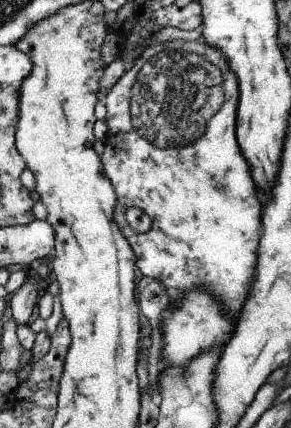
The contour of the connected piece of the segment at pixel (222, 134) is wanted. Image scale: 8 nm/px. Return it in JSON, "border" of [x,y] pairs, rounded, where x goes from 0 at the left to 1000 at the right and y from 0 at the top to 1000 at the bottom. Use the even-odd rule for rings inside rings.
{"border":[[[595,91],[584,98],[567,98],[570,107],[577,100],[598,103],[598,112],[619,112],[619,117],[639,117],[639,121],[670,121],[674,126],[691,126],[756,164],[759,168],[759,203],[770,222],[770,238],[756,245],[756,252],[732,266],[704,287],[704,306],[694,311],[684,325],[674,325],[660,336],[632,339],[625,346],[591,346],[577,343],[570,348],[546,348],[515,336],[505,327],[485,325],[481,318],[467,313],[467,306],[450,297],[447,290],[447,266],[440,266],[440,210],[454,201],[454,187],[460,187],[460,173],[474,168],[488,147],[502,140],[495,136],[495,124],[502,117],[481,121],[481,131],[467,133],[454,150],[402,182],[392,187],[388,199],[364,213],[361,222],[361,269],[351,280],[361,283],[368,294],[364,318],[357,318],[354,334],[354,357],[340,364],[347,374],[347,386],[354,393],[354,404],[364,416],[378,423],[395,449],[399,477],[392,488],[388,512],[426,549],[433,565],[440,565],[443,577],[454,582],[464,619],[474,631],[481,631],[488,645],[515,645],[515,650],[536,650],[553,664],[564,666],[574,689],[581,694],[584,715],[598,715],[601,706],[639,682],[656,680],[667,671],[687,671],[691,680],[708,680],[718,694],[729,694],[749,710],[753,717],[784,734],[804,734],[825,724],[845,687],[852,687],[852,668],[866,659],[866,640],[873,640],[873,617],[880,617],[880,575],[887,575],[887,537],[893,537],[893,477],[880,472],[873,463],[873,430],[866,430],[866,418],[859,416],[856,388],[838,367],[828,362],[811,320],[808,320],[808,294],[811,294],[811,250],[818,234],[818,199],[811,175],[787,161],[780,145],[773,143],[770,129],[739,112],[718,110],[708,100],[694,100],[691,93],[670,93],[653,98],[636,98],[625,91]],[[436,486],[481,488],[515,514],[512,535],[491,544],[471,544],[450,537],[450,528],[430,516],[426,493]]]}

